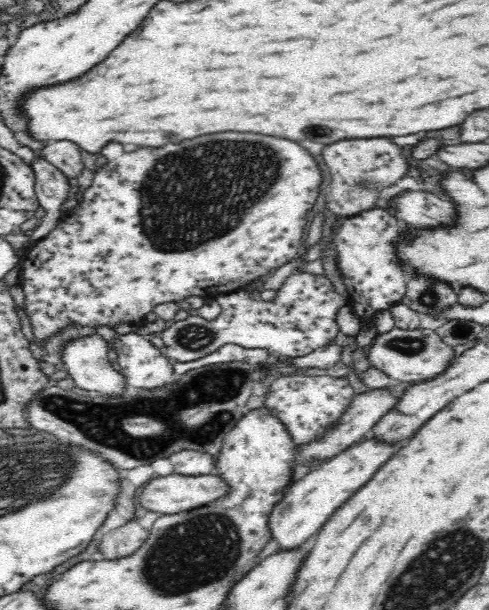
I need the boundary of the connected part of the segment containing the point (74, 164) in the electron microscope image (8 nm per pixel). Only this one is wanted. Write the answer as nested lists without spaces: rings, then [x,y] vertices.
[[[59,140],[59,142],[47,144],[41,154],[45,160],[55,164],[63,174],[67,174],[69,178],[77,178],[83,170],[83,160],[81,160],[79,152],[81,150],[79,150],[79,146],[75,146],[75,142]]]

